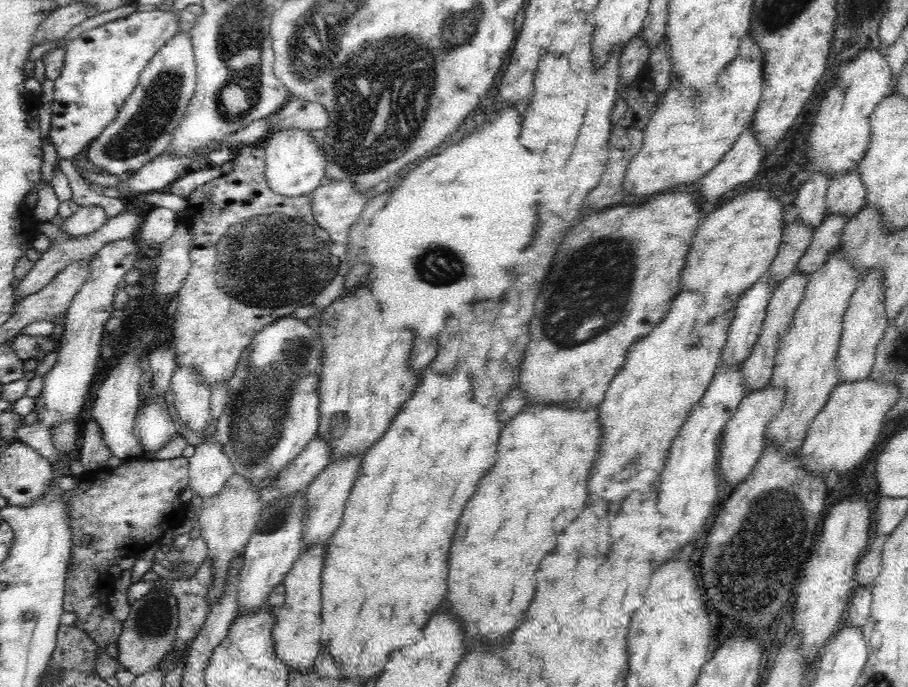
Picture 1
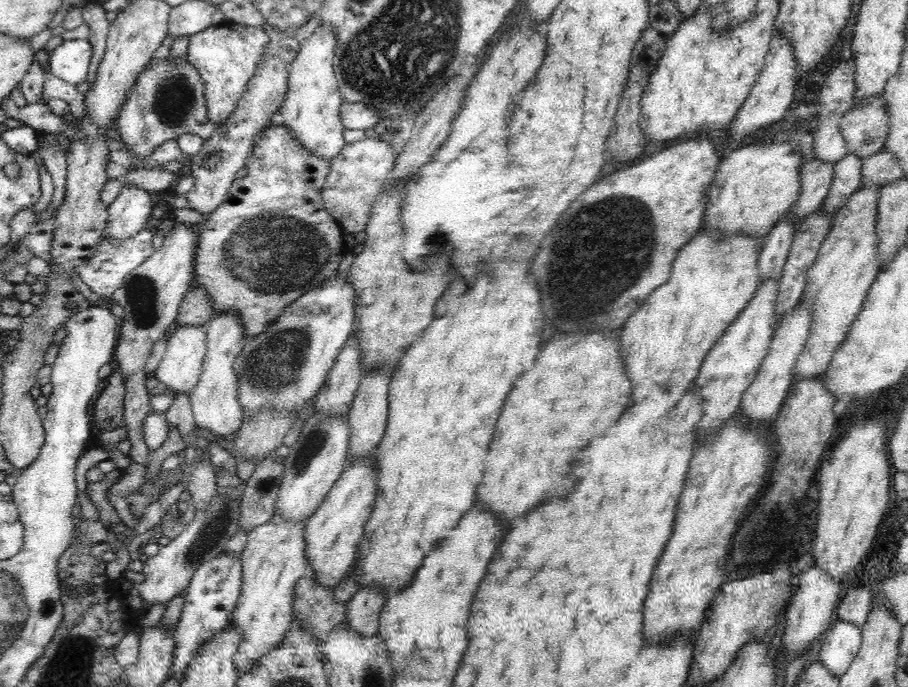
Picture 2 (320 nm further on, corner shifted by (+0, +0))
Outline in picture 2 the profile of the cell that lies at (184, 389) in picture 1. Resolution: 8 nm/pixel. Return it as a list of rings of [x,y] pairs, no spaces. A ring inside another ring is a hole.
[[[178,325],[167,340],[165,354],[154,371],[155,377],[167,387],[172,387],[174,392],[186,392],[190,396],[195,386],[199,384],[206,351],[207,334],[203,325]]]

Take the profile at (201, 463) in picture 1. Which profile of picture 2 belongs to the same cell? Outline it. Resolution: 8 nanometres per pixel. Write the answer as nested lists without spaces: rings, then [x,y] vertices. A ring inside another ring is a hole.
[[[218,314],[203,324],[207,334],[207,351],[204,357],[199,384],[190,394],[191,409],[197,428],[206,428],[218,436],[226,437],[238,430],[245,418],[237,404],[237,376],[233,363],[244,348],[246,338],[241,336],[241,324],[235,314]]]

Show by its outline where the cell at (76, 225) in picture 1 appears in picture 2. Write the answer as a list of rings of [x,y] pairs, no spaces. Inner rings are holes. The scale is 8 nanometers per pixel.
[[[156,166],[152,170],[138,169],[118,179],[122,188],[124,186],[137,186],[150,193],[155,191],[166,192],[178,179],[172,170],[166,170],[163,166]]]

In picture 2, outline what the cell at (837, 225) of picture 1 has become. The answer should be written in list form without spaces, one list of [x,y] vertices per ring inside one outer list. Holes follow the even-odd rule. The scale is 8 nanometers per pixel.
[[[854,153],[846,154],[842,161],[835,164],[834,179],[828,195],[821,208],[833,216],[844,206],[845,200],[850,198],[861,187],[863,160]]]

